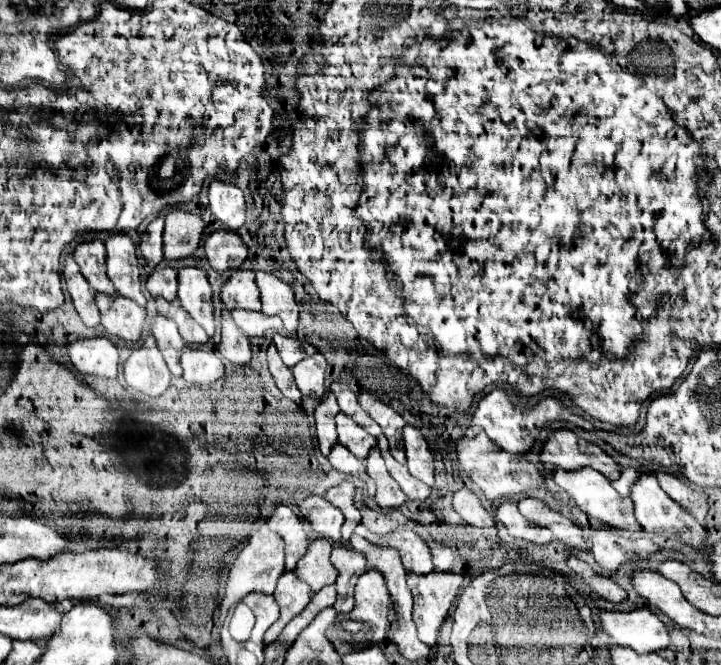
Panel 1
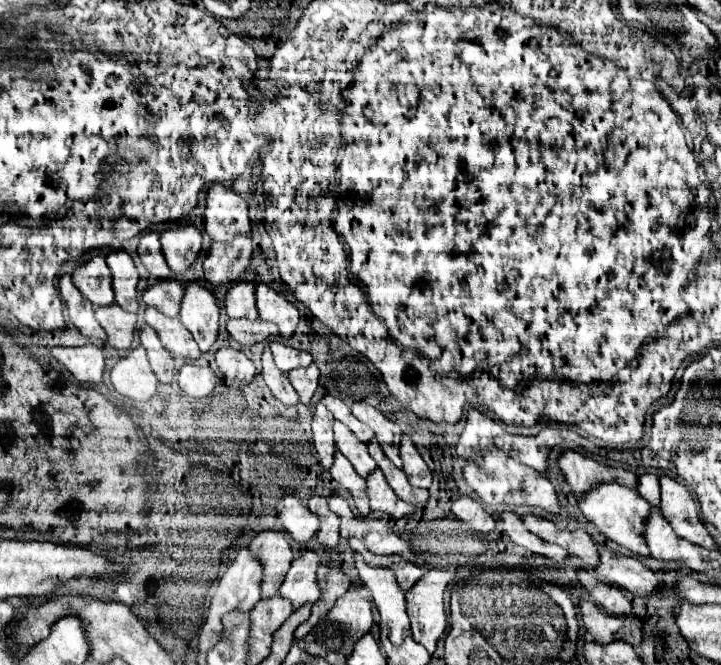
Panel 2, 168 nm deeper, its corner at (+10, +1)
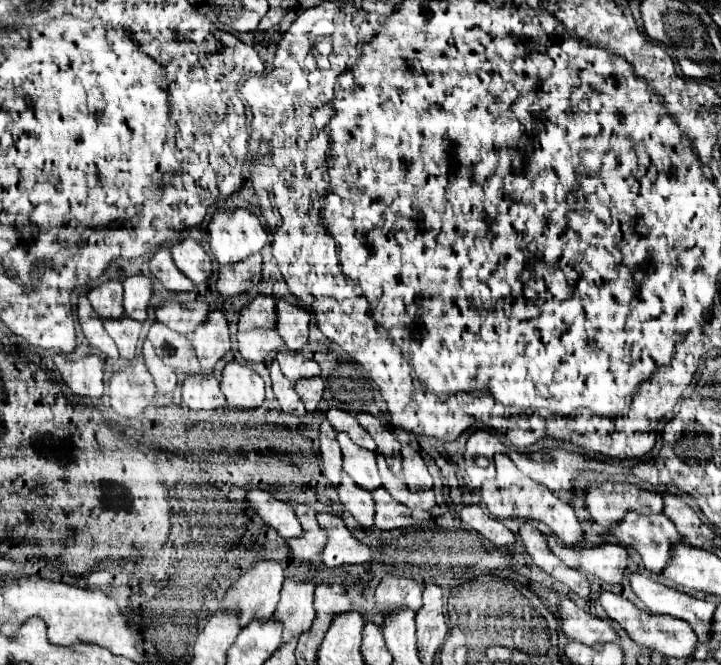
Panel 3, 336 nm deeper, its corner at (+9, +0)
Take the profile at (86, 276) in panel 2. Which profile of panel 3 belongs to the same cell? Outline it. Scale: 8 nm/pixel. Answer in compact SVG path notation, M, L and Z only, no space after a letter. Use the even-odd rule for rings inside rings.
M108 281L88 293L88 299L94 307L94 311L102 319L122 319L122 283L120 281Z

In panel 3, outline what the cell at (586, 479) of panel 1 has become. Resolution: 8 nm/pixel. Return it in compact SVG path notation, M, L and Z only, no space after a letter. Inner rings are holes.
M628 513L626 519L610 529L620 545L636 549L644 561L644 567L660 575L670 563L670 547L684 543L674 523L664 515L638 515Z

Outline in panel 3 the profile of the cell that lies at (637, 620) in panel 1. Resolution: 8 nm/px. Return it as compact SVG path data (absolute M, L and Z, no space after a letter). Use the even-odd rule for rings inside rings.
M568 597L562 599L558 617L562 621L560 627L562 627L564 635L574 641L580 641L584 645L596 645L600 641L614 641L618 637L610 625L606 625L598 617L586 613Z

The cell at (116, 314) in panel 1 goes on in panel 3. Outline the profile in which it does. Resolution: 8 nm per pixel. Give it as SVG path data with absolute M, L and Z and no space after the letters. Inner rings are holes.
M124 317L122 321L104 321L104 329L114 339L120 357L134 359L142 325L138 325L138 321L130 321L128 317Z

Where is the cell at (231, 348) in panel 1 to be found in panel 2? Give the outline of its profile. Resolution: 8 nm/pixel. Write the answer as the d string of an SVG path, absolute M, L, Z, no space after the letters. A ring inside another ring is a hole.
M233 348L217 350L215 352L215 362L217 362L219 372L229 380L237 380L237 382L247 384L257 374L255 364L243 352L237 352Z

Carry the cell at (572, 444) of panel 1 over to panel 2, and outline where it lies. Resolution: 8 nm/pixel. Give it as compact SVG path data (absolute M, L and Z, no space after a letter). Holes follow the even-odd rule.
M563 450L557 458L557 466L565 482L575 492L575 496L579 496L583 490L587 490L591 484L597 484L597 482L617 482L629 488L635 488L635 482L637 482L635 472L625 468L605 466L603 462L597 462L577 450Z

